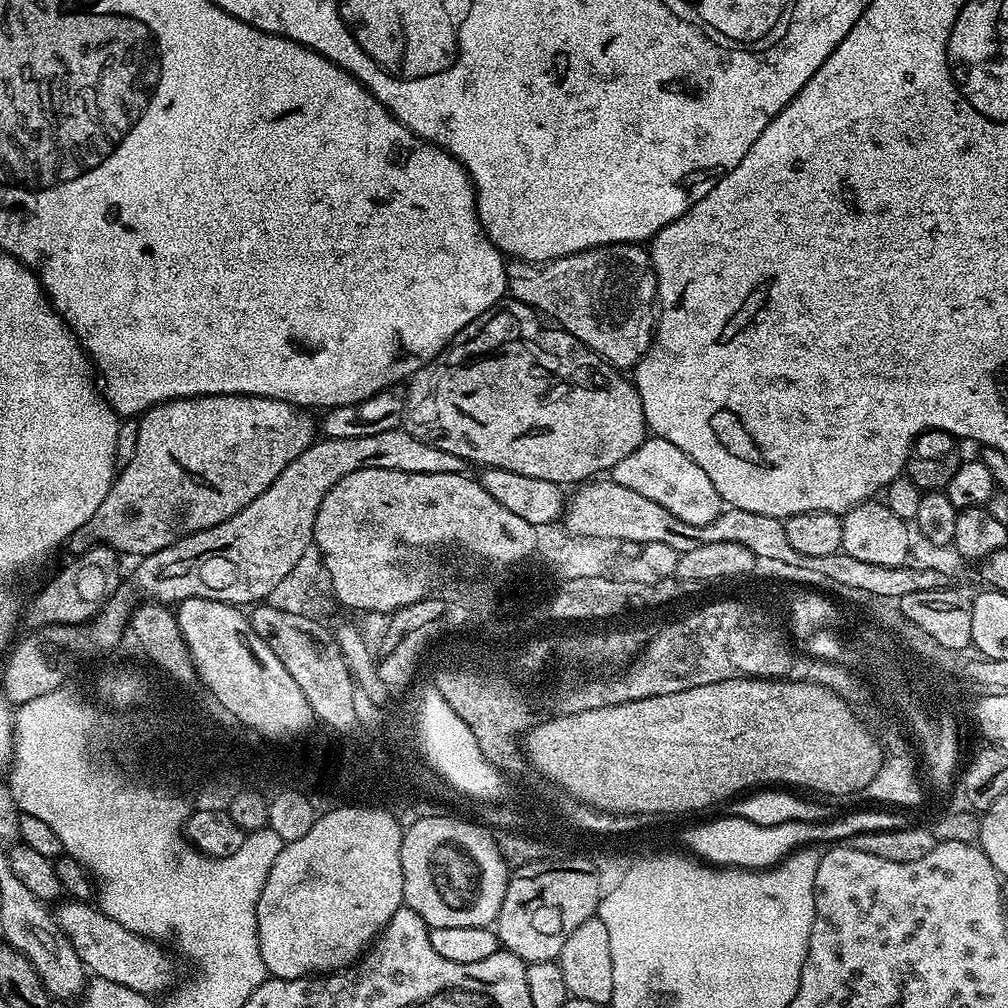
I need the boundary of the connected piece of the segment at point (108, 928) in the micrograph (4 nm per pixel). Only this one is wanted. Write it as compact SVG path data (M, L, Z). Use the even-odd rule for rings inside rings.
M73 898L67 902L69 904L60 902L55 905L56 924L62 934L66 934L70 946L74 946L74 954L78 954L85 969L93 977L101 976L106 978L106 982L130 986L130 990L138 990L138 994L153 998L159 997L159 992L167 993L177 983L176 968L172 965L171 958L156 945L159 943L155 939L126 930L126 926L114 922L114 918L91 903Z

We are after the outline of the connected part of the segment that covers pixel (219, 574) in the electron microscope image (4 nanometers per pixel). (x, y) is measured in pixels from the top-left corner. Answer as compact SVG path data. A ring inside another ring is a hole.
M403 427L394 430L382 430L382 434L365 434L363 438L320 438L310 445L254 502L250 502L238 514L231 516L218 526L210 526L201 532L184 536L178 542L158 550L154 554L143 557L140 564L132 572L132 584L121 583L119 590L86 622L81 624L51 624L31 629L20 642L7 653L8 661L4 664L4 696L9 705L19 706L30 702L30 698L42 698L42 694L50 694L56 688L63 688L68 679L80 668L83 660L92 660L106 652L112 652L126 636L130 628L132 611L136 609L138 597L136 592L148 602L175 605L181 600L190 598L210 598L218 602L237 606L255 605L265 601L278 582L286 578L298 565L298 560L313 547L312 531L318 506L322 506L322 498L346 474L357 472L363 468L385 468L386 470L406 470L414 474L450 474L464 472L466 461L460 456L450 454L446 450L438 450L438 446L427 440L414 438L414 434L405 432Z

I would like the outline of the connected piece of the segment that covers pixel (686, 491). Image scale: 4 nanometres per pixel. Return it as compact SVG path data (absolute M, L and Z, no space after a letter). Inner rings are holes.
M649 435L634 450L634 454L626 454L618 466L614 466L610 478L618 482L618 486L626 486L626 490L634 490L650 498L650 502L658 502L665 510L670 510L674 518L682 518L682 522L690 522L690 526L706 526L706 522L714 522L726 505L723 498L714 490L714 482L710 477L674 442L666 442L660 436Z

